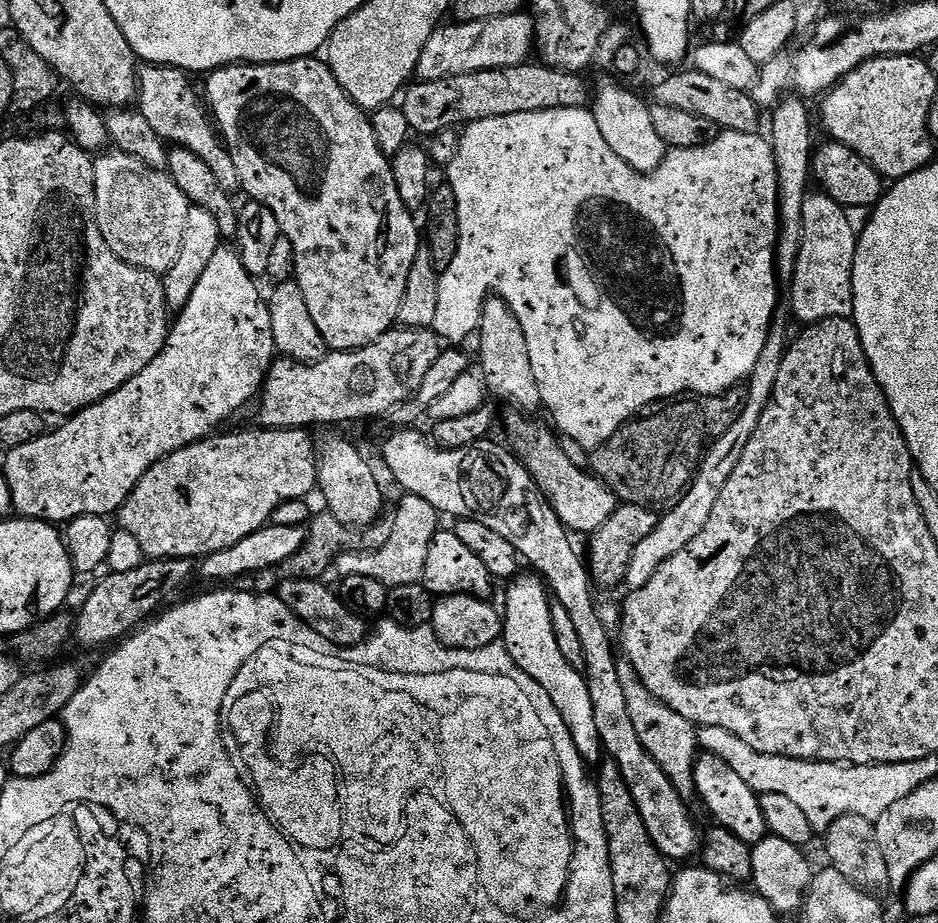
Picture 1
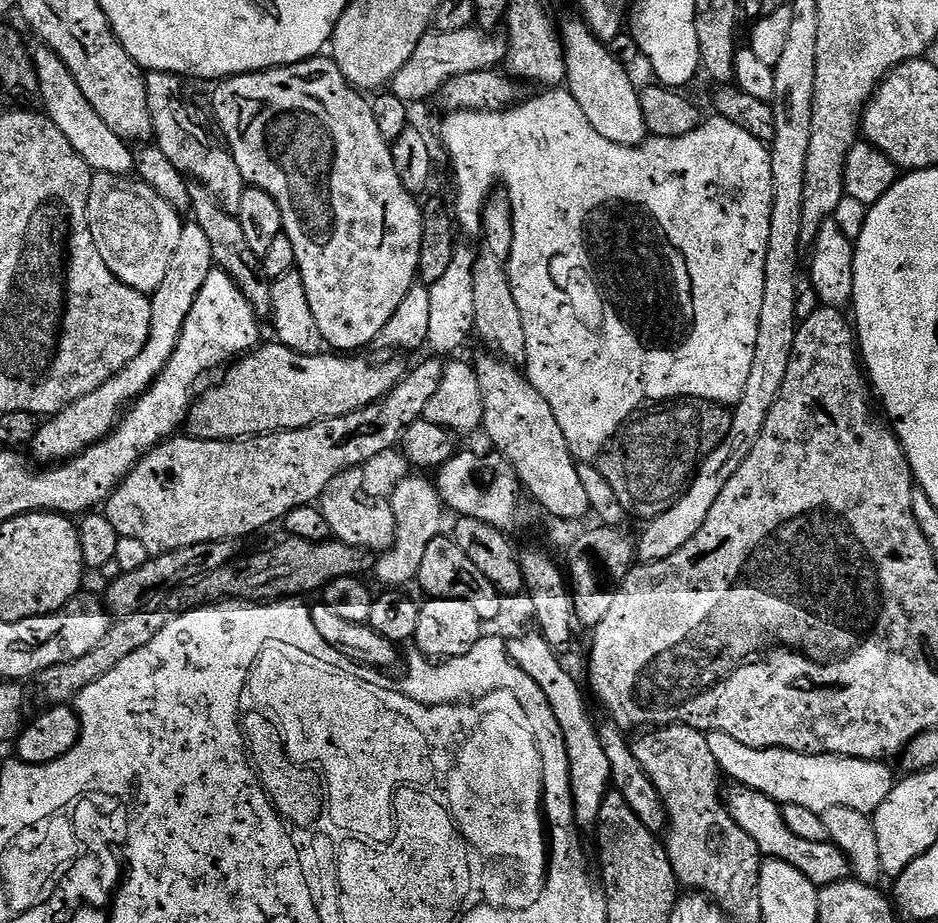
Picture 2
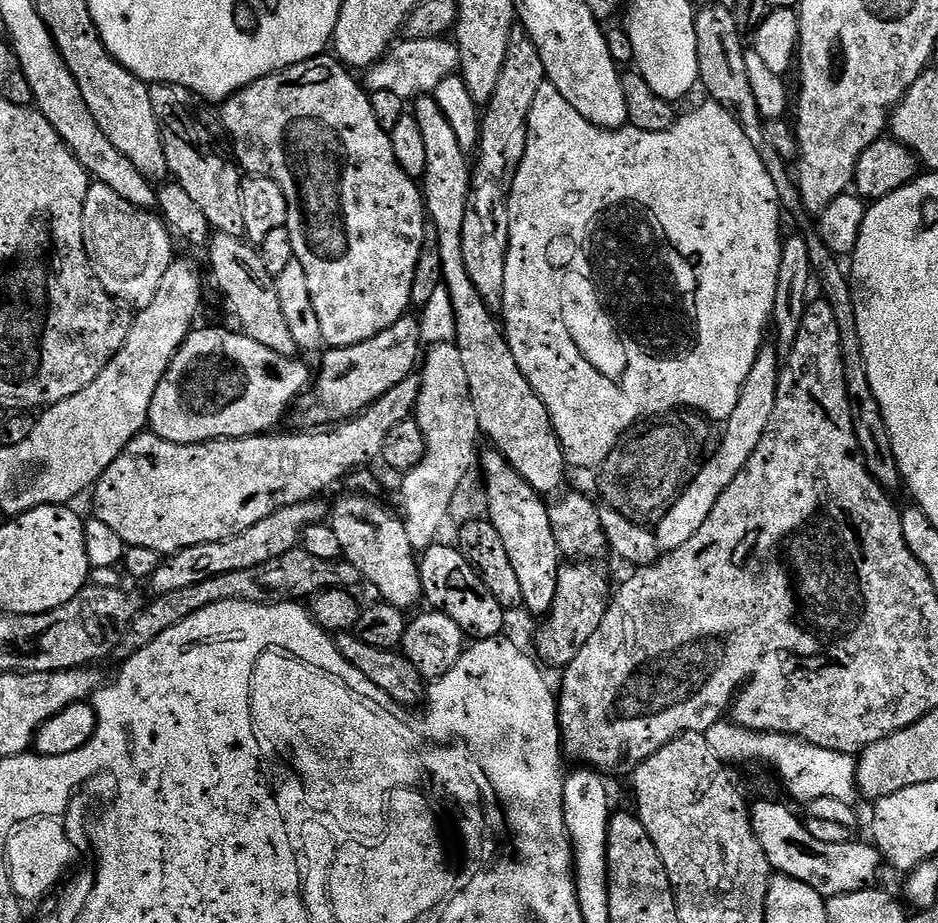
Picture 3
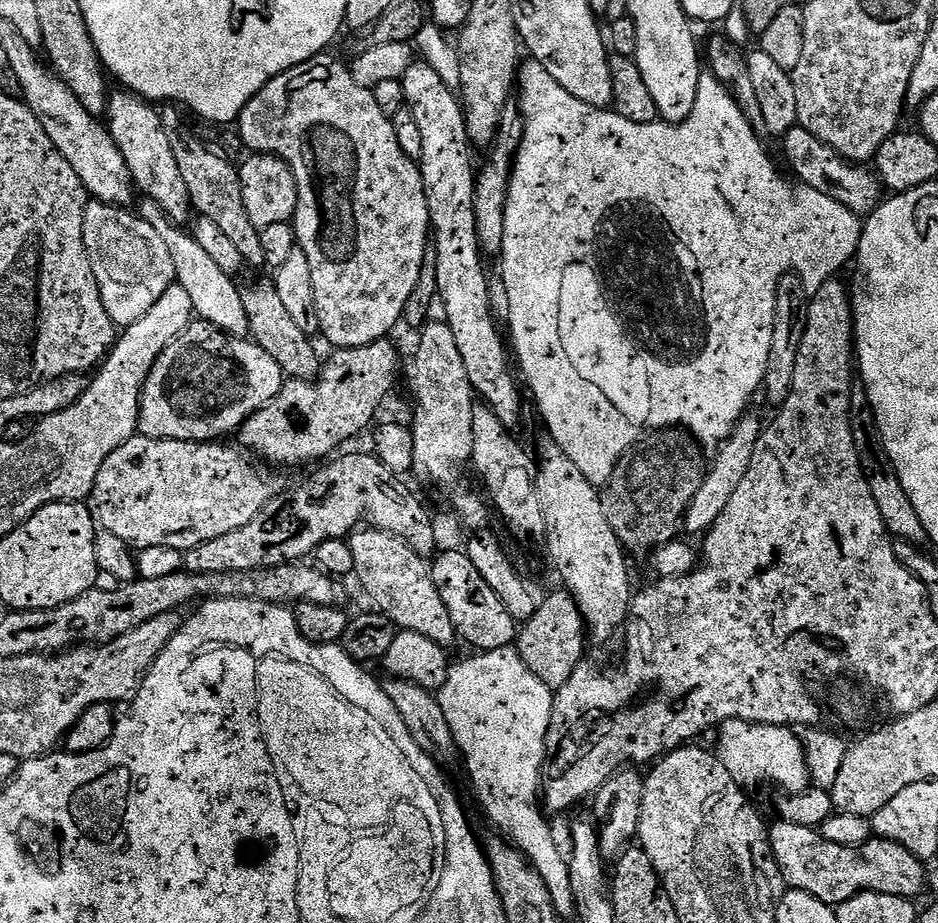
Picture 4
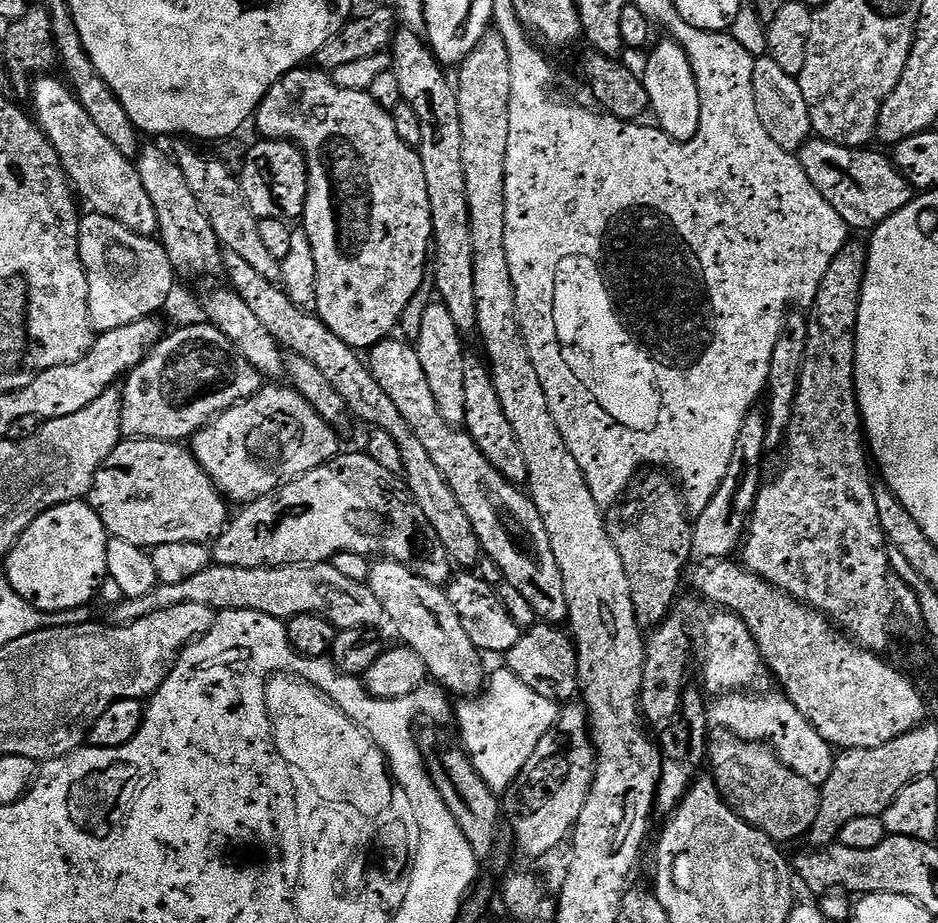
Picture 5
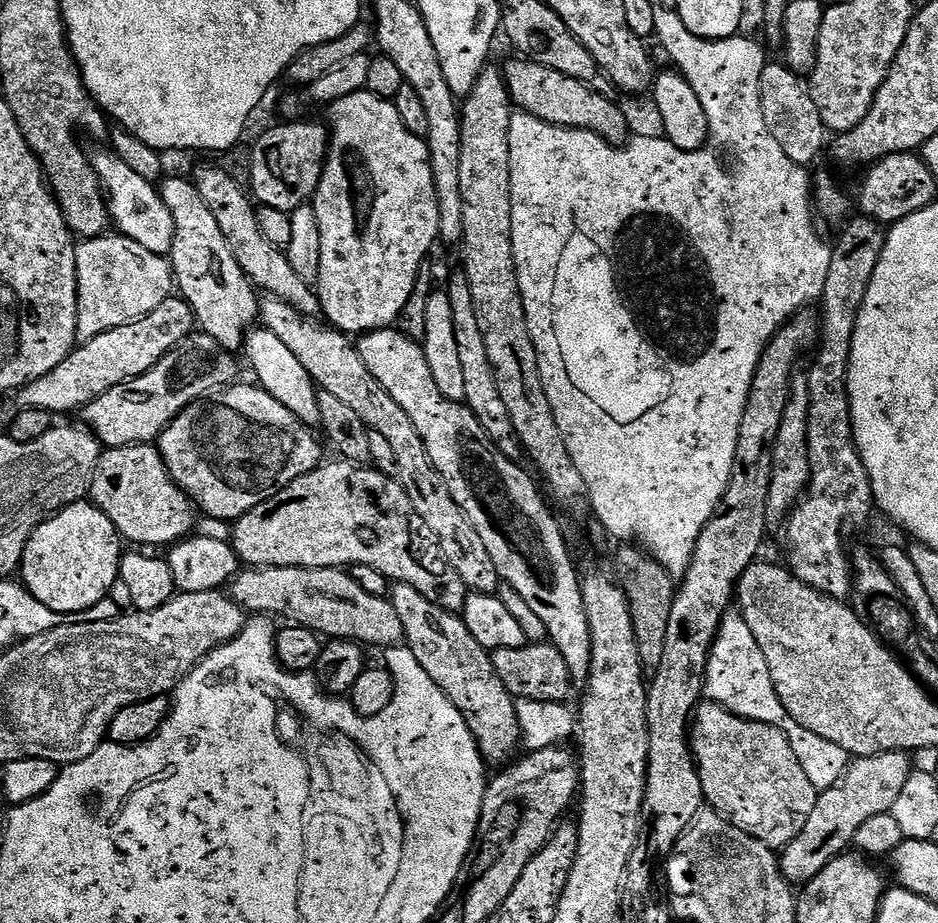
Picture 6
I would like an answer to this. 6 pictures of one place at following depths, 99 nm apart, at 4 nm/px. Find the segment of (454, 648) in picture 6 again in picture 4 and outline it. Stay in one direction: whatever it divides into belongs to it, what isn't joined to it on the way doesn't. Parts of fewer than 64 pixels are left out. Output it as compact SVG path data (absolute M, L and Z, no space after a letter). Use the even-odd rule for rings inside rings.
M367 526L351 533L347 537L347 542L350 550L354 550L355 579L360 579L361 586L372 595L372 600L376 603L373 605L392 619L397 629L426 634L426 638L434 638L434 642L445 646L457 643L456 627L454 622L450 622L450 610L446 610L446 602L442 602L442 594L438 594L438 586L434 586L432 570L425 557L417 554L402 538Z

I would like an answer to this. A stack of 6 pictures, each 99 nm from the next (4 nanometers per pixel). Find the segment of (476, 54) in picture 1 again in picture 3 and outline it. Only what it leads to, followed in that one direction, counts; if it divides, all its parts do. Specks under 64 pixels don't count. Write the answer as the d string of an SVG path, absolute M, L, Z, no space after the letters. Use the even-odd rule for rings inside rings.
M422 38L421 40L401 39L388 52L363 73L362 83L369 93L387 90L398 94L405 102L435 93L436 87L447 76L457 75L460 66L460 49L451 39Z

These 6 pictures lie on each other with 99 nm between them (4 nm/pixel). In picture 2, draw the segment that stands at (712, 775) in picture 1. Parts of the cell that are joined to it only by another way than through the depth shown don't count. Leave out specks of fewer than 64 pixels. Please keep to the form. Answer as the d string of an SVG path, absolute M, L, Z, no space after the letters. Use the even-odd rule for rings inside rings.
M732 786L729 792L727 789L726 803L730 818L734 818L734 822L738 822L738 826L742 826L746 834L750 834L750 838L754 838L761 857L790 862L794 870L802 870L802 874L806 874L806 878L810 878L810 882L817 886L849 879L848 856L844 851L831 842L810 842L798 838L798 834L794 834L790 831L790 826L786 826L781 805L770 797L749 788Z

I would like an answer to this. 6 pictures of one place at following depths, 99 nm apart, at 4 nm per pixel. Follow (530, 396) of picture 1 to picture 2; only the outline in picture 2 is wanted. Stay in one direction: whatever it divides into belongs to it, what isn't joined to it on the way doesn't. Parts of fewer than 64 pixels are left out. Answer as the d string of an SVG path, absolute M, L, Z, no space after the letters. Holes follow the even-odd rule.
M493 191L484 204L484 219L482 221L482 237L480 253L476 256L472 268L470 264L470 280L472 276L472 320L476 323L476 332L485 344L489 353L495 354L516 366L523 365L528 359L526 354L526 330L522 327L522 314L518 311L518 302L514 302L514 290L508 277L508 259L512 253L514 230L512 229L512 203L507 192Z

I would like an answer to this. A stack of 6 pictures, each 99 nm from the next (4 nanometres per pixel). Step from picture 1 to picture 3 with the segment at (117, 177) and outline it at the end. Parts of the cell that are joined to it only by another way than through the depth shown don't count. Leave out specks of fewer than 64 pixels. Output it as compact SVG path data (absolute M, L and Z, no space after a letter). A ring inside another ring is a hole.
M89 183L84 203L84 246L92 258L96 277L121 305L139 310L154 302L158 285L174 259L172 240L173 233L155 211L126 202L110 186Z

